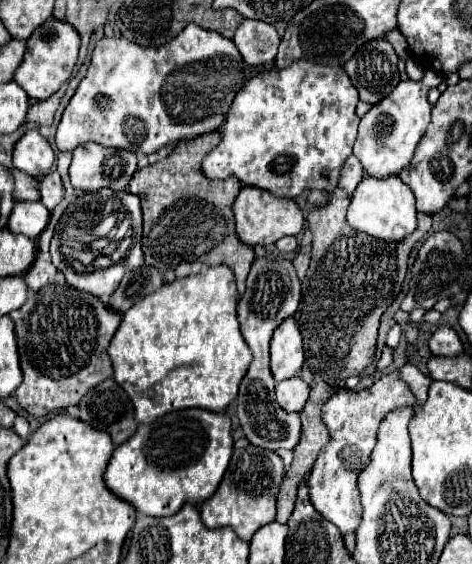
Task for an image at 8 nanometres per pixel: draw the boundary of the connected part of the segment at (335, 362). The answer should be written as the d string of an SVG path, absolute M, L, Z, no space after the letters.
M336 190L328 206L316 208L308 214L308 226L312 232L312 262L302 282L302 300L294 320L304 336L306 362L300 378L310 386L310 398L300 412L302 436L298 448L294 448L294 462L286 470L282 492L278 494L276 520L282 524L286 524L292 514L298 484L306 480L314 460L328 440L328 430L320 418L320 408L328 396L342 388L346 378L358 376L372 364L380 316L402 290L408 266L404 256L410 254L414 242L428 234L432 224L428 214L418 214L418 228L402 240L402 244L386 244L384 240L374 240L372 236L350 228L346 222L348 200L350 196L346 196L346 192Z

